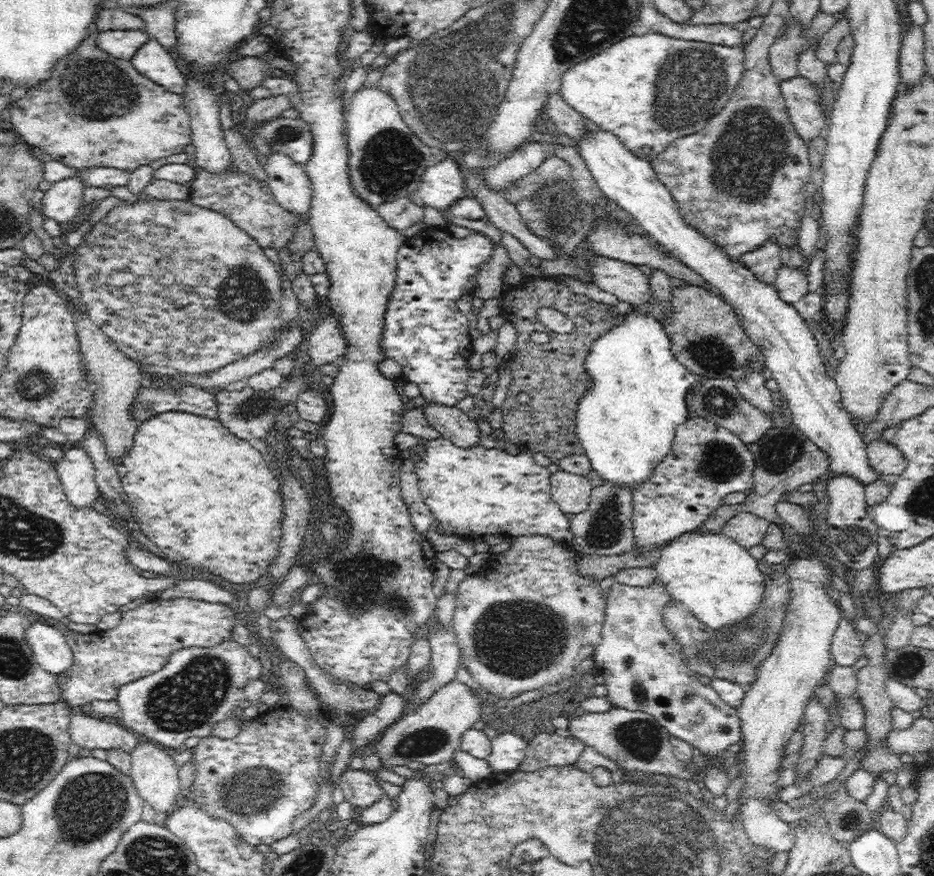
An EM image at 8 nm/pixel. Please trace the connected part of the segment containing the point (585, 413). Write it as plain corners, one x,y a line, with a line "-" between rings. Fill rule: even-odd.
631,307
625,308
625,320
612,330
608,330
604,336
600,336
596,342
592,345
584,367
586,371
590,373
590,380
592,380
592,388
582,396
580,402
578,402
577,416
575,420
575,433
579,438
581,447
584,449
585,455
591,462
591,467
601,476
606,482
611,482
614,486
627,486
632,488
632,491
636,489
638,484
646,482
652,474
654,474
654,468
666,458
666,455
672,450
673,440
675,437
675,430
677,426
680,426
683,422
687,421
689,417
688,409
686,408
686,392
694,382
700,380
700,378
693,372
690,372
683,364
680,364
674,356
671,349
671,342
664,330
664,327
654,319
654,317
648,317
644,315
644,312
632,309

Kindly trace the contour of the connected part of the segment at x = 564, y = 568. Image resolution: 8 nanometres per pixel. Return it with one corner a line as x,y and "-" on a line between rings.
540,535
514,537
512,546
506,552
490,554
488,562
482,566
482,570
478,574
466,576
466,579
456,588
458,598
456,598
456,607
450,624
454,627
454,633
460,643
461,665
467,668
470,676
480,684
482,693
495,694
502,699
503,703
508,703
508,698
526,696
529,690
536,690
545,684
557,684
576,675
575,669
581,662
589,656
594,657
594,652
602,640
601,628
605,619
606,598
603,598
600,581
588,579
578,573
578,559
572,552
569,543
554,542
552,537

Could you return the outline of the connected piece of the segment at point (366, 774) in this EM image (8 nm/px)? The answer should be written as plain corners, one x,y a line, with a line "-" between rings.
347,768
341,774
339,787
344,792
345,801
351,803
352,807
366,808
385,796
375,773
364,769

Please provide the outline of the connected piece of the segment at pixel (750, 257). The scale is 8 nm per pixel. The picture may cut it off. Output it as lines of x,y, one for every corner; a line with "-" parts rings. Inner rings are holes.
772,238
764,246
744,253
739,262
755,276
756,280
764,284
774,284
777,270
781,266
781,247

